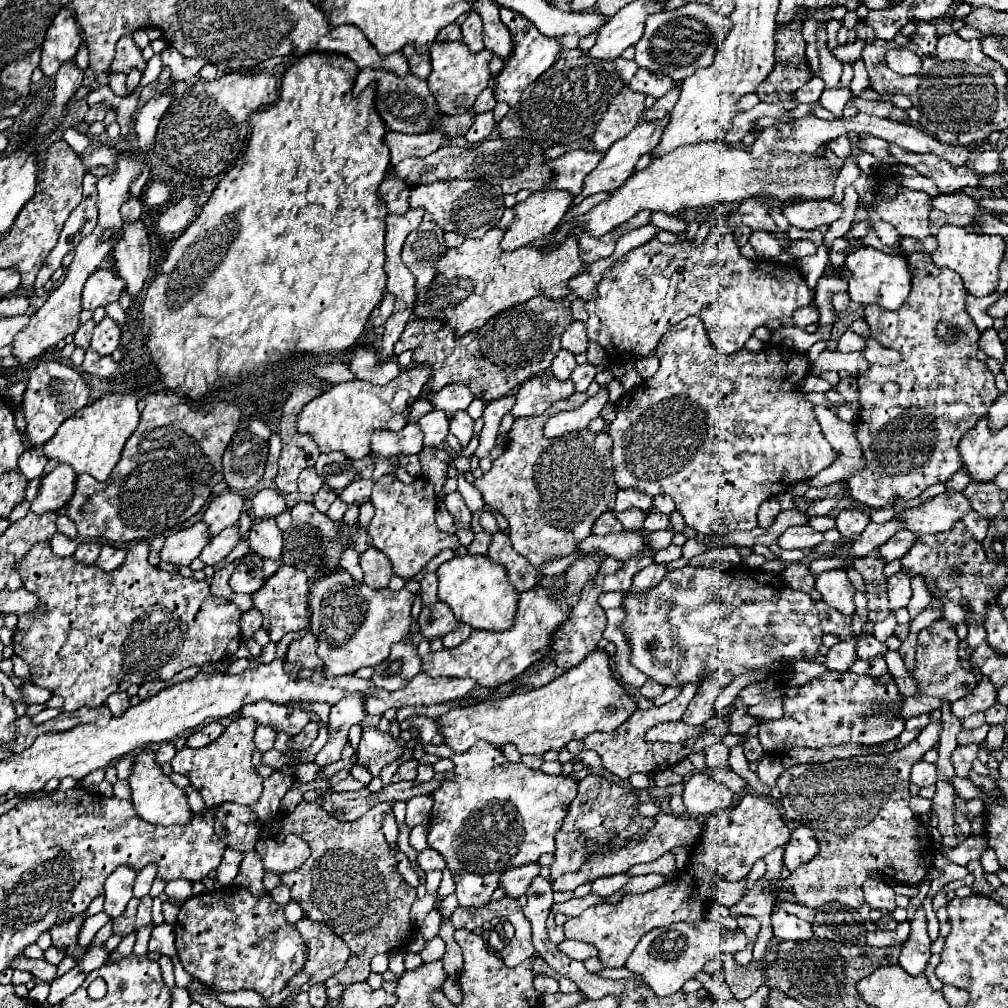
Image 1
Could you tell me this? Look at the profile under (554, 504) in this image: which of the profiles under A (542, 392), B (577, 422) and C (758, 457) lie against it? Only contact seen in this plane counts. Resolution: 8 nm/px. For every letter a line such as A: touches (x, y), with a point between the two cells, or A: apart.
A: touches (529, 418)
B: touches (559, 436)
C: touches (612, 461)

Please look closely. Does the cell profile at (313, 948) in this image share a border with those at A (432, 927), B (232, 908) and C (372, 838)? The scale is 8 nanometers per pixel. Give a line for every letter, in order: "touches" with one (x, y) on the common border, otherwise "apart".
A: apart
B: touches (304, 946)
C: touches (339, 937)

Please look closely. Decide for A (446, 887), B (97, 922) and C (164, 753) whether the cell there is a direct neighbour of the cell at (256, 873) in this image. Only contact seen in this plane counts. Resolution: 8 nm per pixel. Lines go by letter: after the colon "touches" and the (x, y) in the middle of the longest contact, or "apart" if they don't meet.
A: apart
B: apart
C: apart

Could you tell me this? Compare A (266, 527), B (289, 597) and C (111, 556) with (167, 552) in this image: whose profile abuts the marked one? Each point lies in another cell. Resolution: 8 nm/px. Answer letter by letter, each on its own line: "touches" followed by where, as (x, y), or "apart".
A: apart
B: apart
C: apart

